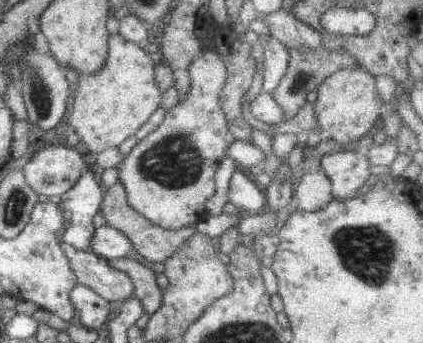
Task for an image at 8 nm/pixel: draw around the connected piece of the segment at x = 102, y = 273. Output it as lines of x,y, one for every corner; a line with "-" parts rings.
64,241
61,247
78,284
91,288
104,300
123,302
135,291
131,278
125,272
110,266
108,259
90,251
78,250

